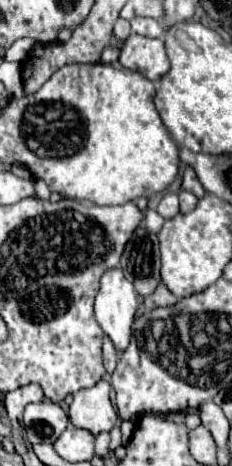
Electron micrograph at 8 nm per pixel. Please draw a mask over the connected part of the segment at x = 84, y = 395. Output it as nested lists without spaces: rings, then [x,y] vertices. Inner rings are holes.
[[[102,379],[94,387],[74,393],[74,401],[70,403],[68,413],[72,425],[80,429],[90,429],[90,433],[94,435],[110,431],[118,419],[110,403],[110,389],[110,383]]]

